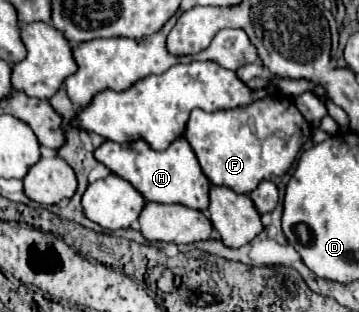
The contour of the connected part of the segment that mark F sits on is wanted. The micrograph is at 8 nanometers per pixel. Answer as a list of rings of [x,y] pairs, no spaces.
[[[264,96],[232,110],[194,110],[184,132],[206,178],[212,184],[232,188],[238,194],[252,192],[262,180],[284,176],[310,136],[310,124],[288,98],[278,96]]]

